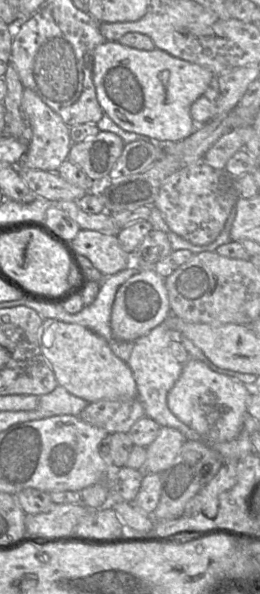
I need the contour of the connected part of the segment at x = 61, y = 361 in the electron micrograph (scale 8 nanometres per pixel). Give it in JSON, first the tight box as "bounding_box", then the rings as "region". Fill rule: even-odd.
{"bounding_box":[39,319,138,402],"region":[[[45,319],[39,335],[39,347],[50,365],[58,385],[87,402],[133,400],[138,390],[128,364],[118,358],[104,338],[75,323]]]}

